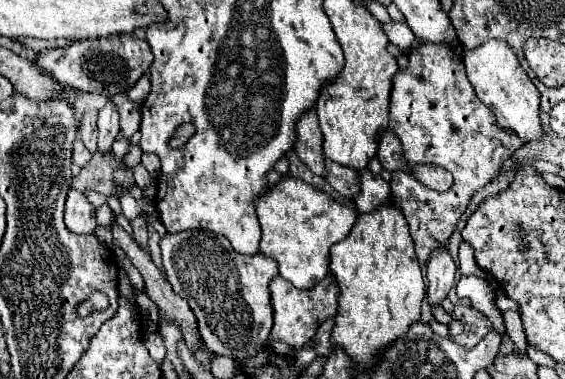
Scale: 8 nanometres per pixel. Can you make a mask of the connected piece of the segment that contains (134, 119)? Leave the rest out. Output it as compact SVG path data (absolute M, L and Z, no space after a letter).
M115 95L111 101L113 101L113 105L117 105L117 111L119 111L120 130L129 139L133 133L139 131L141 123L139 105L133 105L125 95Z

